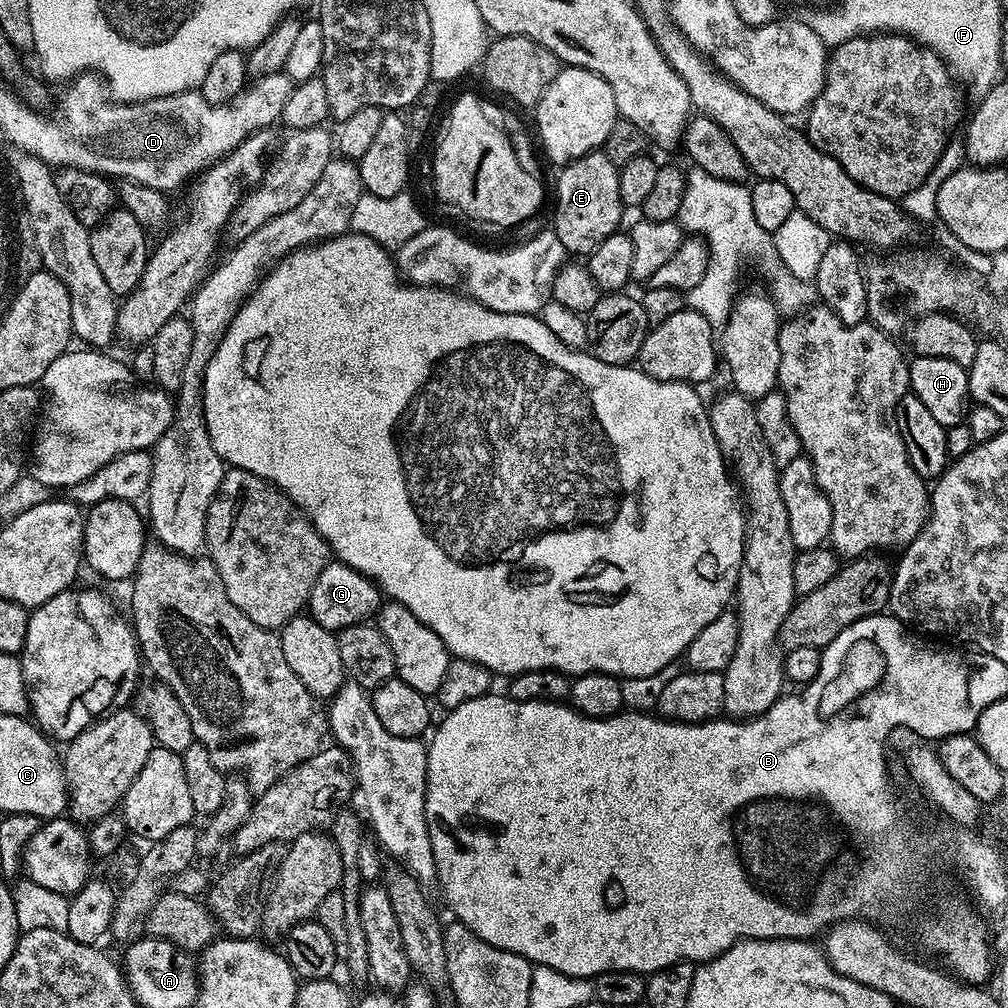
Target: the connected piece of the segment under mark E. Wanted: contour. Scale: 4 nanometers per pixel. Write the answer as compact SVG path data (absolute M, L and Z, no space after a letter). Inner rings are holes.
M603 151L589 152L586 156L579 156L570 164L565 164L559 169L560 177L556 180L556 217L550 222L555 229L558 242L562 242L565 253L577 252L577 257L587 257L588 253L594 251L598 242L610 238L621 227L620 211L622 205L618 194L618 168L612 164L610 158Z

